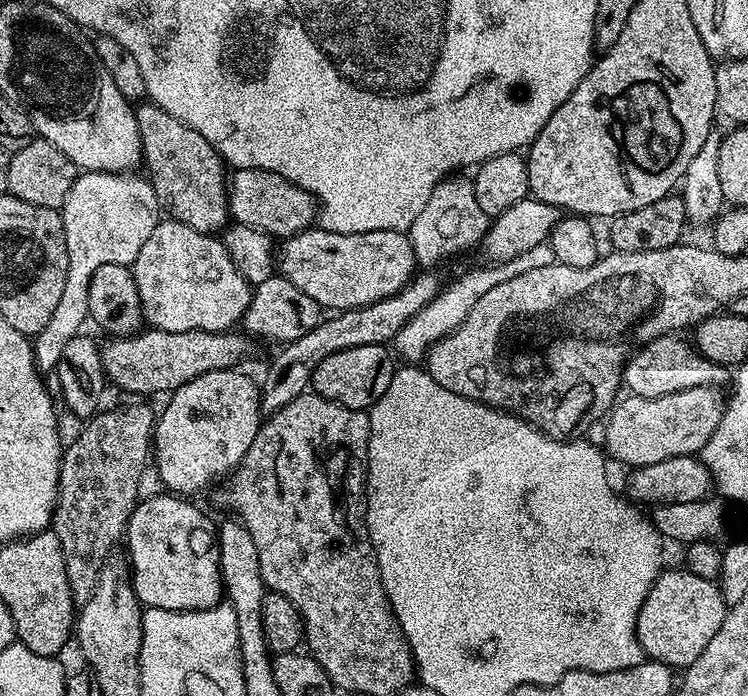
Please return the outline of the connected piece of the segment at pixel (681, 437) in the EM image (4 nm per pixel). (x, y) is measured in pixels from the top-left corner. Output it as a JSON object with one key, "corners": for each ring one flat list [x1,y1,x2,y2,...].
{"corners":[[694,386,674,394,662,394,662,398,628,394,625,400,617,399,611,405,612,413,604,428,603,451,618,463,628,464,629,469,666,462,666,458,696,456,722,421,726,400,720,397,720,391,716,386]]}

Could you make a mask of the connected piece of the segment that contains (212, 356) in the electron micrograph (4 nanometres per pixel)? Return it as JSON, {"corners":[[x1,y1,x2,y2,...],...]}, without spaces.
{"corners":[[206,330,141,331,130,336,117,336,100,348,104,375,109,385,117,384,124,392,133,392,136,398,152,398,155,392,171,394,186,386,194,378,207,372,235,369,248,356,253,341,243,331,207,332]]}

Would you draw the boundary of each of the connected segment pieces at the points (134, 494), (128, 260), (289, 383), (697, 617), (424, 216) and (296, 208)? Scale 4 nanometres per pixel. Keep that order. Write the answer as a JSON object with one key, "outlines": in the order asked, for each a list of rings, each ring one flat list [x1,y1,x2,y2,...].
{"outlines":[[[132,402,125,408,112,408,109,412,97,411,88,424,72,440,72,445,63,449,60,458,60,485,56,495,56,508,52,511,50,531,62,542,66,558,66,574,70,578,72,599,83,606,94,594,98,574,102,566,113,555,112,547,121,543,128,527,128,519,141,499,140,479,144,467,150,464,150,449,154,435,154,408,151,403]],[[81,171,74,186,70,186,70,194,62,209,68,259,66,286,50,322,42,326,32,346,36,366,41,373,48,374,55,369,66,342,81,335,83,328,80,327,89,323,90,278,94,270,107,264,133,264,138,258,138,250,142,250,146,238,154,234,154,226,162,219,162,209,151,182,143,175,136,175]],[[421,271,412,277,410,283,398,294,390,298,382,298,373,304,367,304,361,308,349,308,347,310,337,311,329,318,321,319,314,330,302,334,302,338,291,340,290,343,283,345,280,352,272,360,272,365,268,368,268,373,264,376,264,384,259,385,260,389,260,410,261,413,271,414,294,402,302,393,309,391,312,383,312,375,322,362,322,358,330,358,338,350,350,350,350,346,374,346,375,344,387,345,395,341,398,330,418,314,418,310,426,307,437,292,442,287,442,280,439,280,432,272]],[[683,566,670,568,661,571,642,602,636,619,636,637,647,659,661,660,673,670,683,670,706,650,710,638,718,634,726,605,716,580,698,578,698,574,690,574]],[[453,174,434,186,422,214,414,218,410,229,414,254,421,261,440,260,443,256,452,256,455,252,464,252,483,241,488,232,490,217,478,206,474,198,474,186,469,177]],[[238,168,231,173,227,185,228,215,237,224,250,226,273,238,287,238,317,223,318,205,315,196,302,190,302,186,282,178,282,174,261,168]]]}

